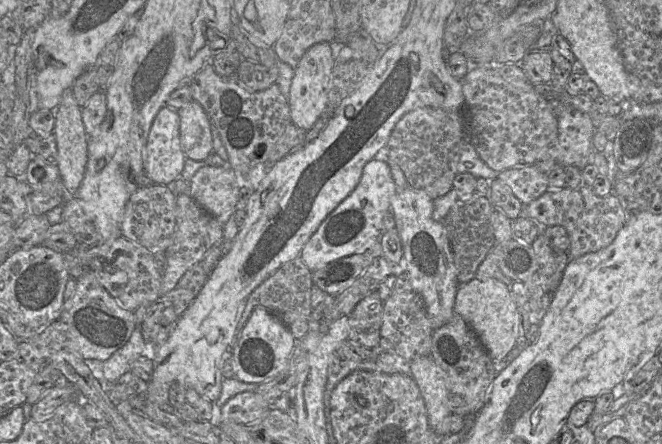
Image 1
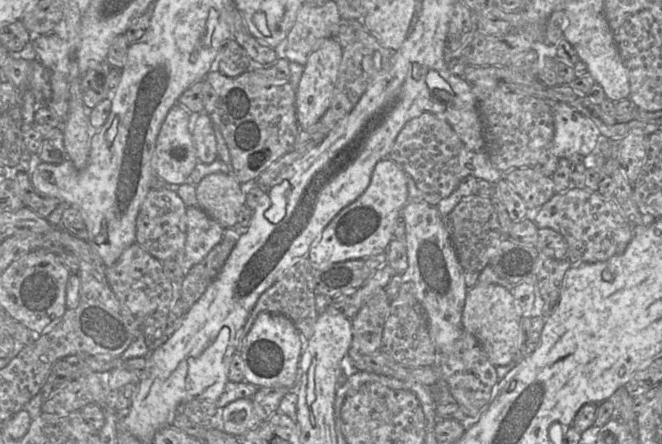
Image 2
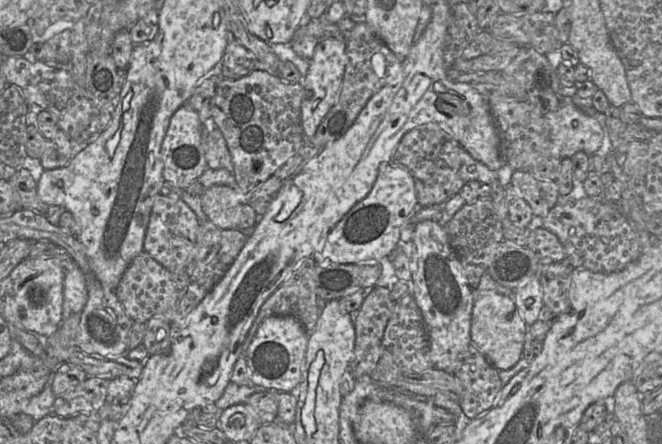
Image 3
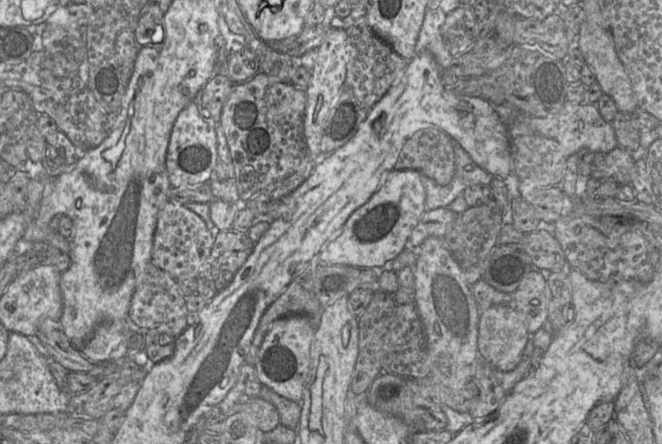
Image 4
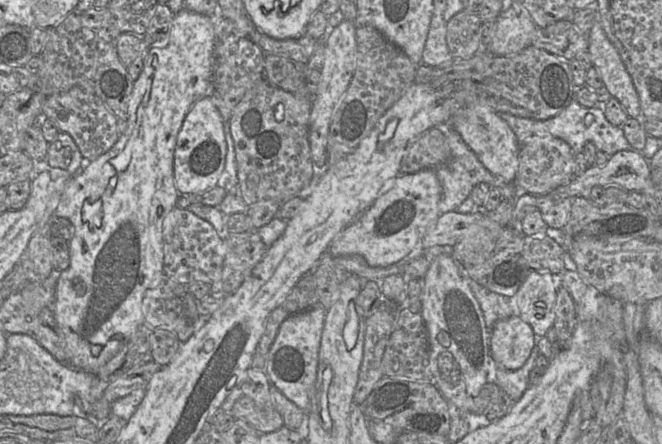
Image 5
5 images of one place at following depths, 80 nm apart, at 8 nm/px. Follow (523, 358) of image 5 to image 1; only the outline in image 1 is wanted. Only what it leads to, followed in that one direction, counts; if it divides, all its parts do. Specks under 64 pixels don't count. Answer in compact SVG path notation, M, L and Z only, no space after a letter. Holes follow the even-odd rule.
M493 278L477 279L459 284L455 296L455 314L462 317L477 335L479 341L494 361L503 360L516 344L517 305L509 287Z

